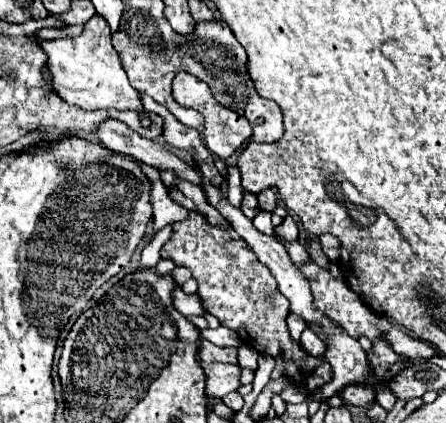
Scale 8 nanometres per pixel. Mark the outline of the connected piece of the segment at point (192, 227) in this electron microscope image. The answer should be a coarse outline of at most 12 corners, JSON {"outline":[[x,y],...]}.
{"outline":[[199,213],[161,257],[191,269],[205,309],[307,395],[331,367],[287,331],[289,301],[235,233]]}

